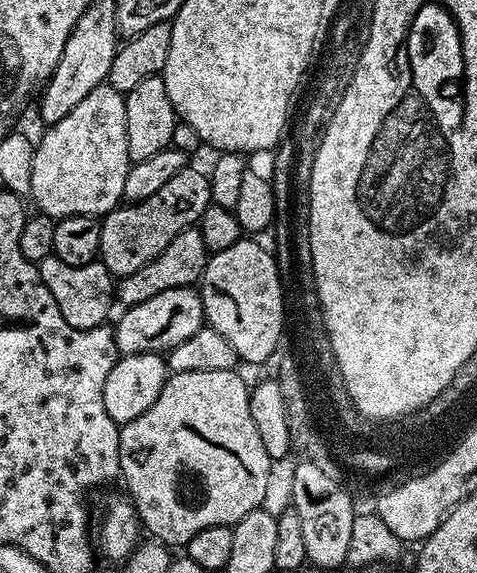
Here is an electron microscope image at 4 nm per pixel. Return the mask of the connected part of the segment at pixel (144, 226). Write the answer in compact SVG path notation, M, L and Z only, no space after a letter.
M187 165L159 193L151 193L138 203L118 205L100 220L101 249L99 261L107 268L110 275L120 277L135 273L135 269L143 269L147 261L155 261L183 229L194 226L200 220L201 214L208 209L211 202L209 175L203 170L192 171Z

